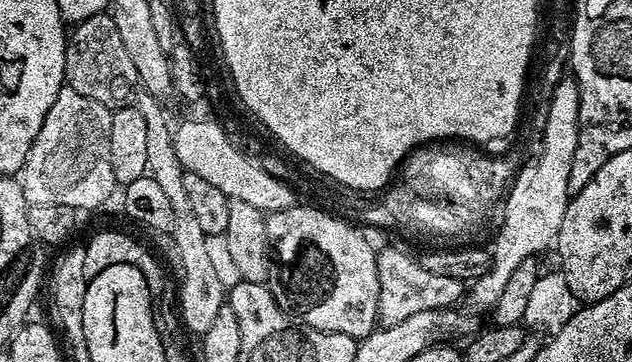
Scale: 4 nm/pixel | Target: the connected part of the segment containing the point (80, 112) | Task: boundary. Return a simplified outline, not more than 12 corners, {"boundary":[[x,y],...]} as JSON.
{"boundary":[[63,85],[21,171],[28,206],[116,193],[111,109]]}

